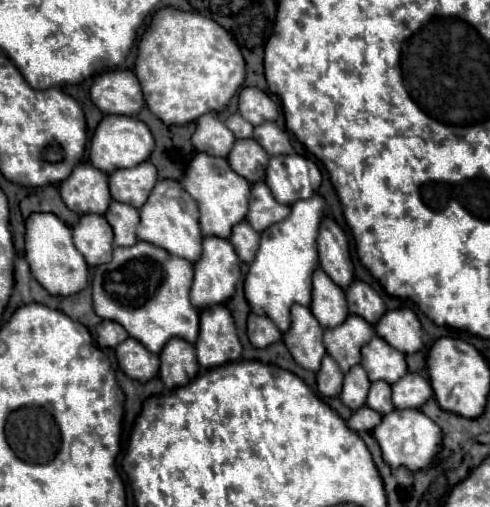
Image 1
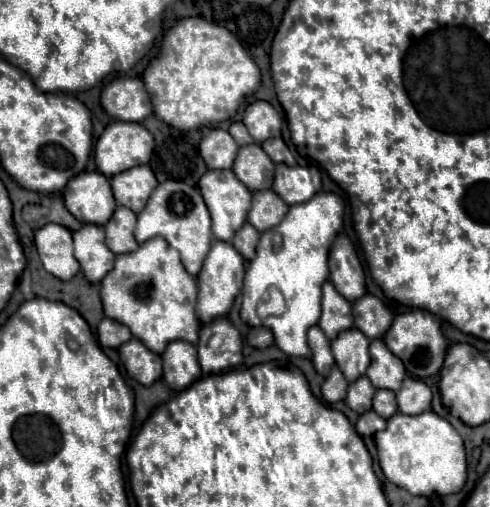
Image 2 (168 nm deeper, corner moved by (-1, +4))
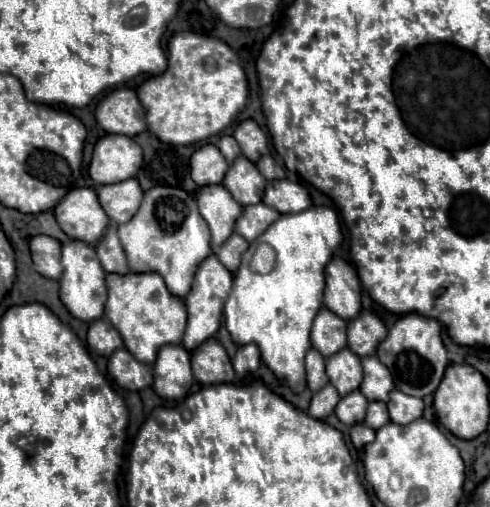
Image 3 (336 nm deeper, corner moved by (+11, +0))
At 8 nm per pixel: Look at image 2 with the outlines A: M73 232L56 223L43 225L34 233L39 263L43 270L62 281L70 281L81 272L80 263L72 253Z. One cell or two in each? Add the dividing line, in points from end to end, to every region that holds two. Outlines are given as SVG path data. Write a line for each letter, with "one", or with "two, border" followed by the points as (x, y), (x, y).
A: one

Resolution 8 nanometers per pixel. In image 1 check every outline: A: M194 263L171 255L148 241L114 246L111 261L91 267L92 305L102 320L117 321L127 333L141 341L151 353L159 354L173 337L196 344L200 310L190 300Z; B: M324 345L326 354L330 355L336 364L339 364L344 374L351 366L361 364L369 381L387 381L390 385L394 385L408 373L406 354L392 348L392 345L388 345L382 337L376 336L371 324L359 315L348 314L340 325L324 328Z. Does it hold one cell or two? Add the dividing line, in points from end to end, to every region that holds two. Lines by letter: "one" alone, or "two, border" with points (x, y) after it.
A: one
B: two, border (374, 335), (359, 349), (360, 363)

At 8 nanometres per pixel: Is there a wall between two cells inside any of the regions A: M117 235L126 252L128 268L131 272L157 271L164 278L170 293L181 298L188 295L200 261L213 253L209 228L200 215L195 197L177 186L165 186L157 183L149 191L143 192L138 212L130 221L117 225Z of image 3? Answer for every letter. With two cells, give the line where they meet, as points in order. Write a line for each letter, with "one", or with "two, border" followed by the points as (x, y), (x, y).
A: one

